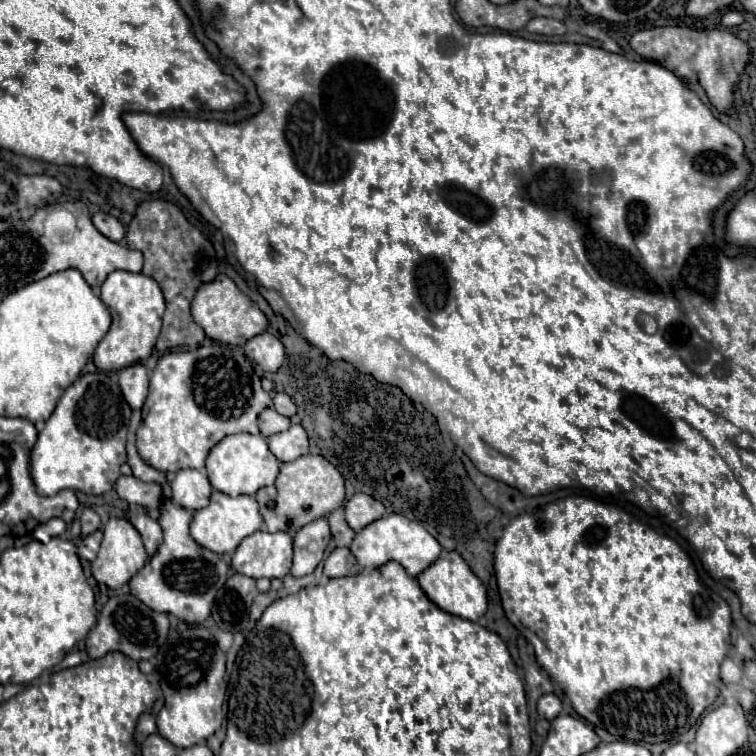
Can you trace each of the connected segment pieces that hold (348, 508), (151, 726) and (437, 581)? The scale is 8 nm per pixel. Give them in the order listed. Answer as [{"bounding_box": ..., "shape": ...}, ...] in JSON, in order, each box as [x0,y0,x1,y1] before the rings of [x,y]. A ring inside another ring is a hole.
[{"bounding_box":[345,494,385,532],"shape":[[[355,494],[345,504],[345,520],[353,528],[353,532],[363,530],[367,524],[383,516],[385,516],[385,506],[367,494]]]},{"bounding_box":[137,713,157,736],"shape":[[[143,713],[137,722],[137,729],[141,733],[147,734],[145,736],[155,733],[157,730],[155,717],[149,713]]]},{"bounding_box":[417,552,487,622],"shape":[[[441,552],[439,560],[433,562],[425,572],[421,572],[417,576],[417,582],[423,588],[423,592],[429,596],[431,602],[435,602],[441,610],[445,610],[445,612],[449,612],[453,616],[477,622],[485,614],[485,610],[487,610],[485,586],[471,572],[471,568],[459,556],[459,552]]]}]

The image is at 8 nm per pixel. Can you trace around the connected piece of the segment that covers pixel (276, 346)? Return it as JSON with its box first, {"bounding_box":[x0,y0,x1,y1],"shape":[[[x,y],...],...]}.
{"bounding_box":[243,332,285,372],"shape":[[[263,332],[263,334],[247,340],[243,350],[245,350],[245,356],[249,360],[253,360],[255,364],[259,364],[265,372],[277,372],[285,358],[283,344],[269,332]]]}

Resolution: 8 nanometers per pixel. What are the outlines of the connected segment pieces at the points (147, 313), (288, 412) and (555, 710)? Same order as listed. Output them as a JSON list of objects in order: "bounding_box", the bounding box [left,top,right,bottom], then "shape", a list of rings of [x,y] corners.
[{"bounding_box":[93,270,165,372],"shape":[[[115,270],[107,276],[107,280],[101,286],[101,300],[109,308],[113,324],[93,354],[95,366],[105,372],[121,370],[129,364],[135,364],[151,356],[161,330],[161,316],[165,312],[165,300],[159,284],[141,272],[135,274],[135,272]]]},{"bounding_box":[273,392,295,418],"shape":[[[277,392],[277,394],[275,394],[275,398],[273,398],[273,408],[275,408],[277,412],[281,412],[283,416],[287,416],[287,418],[291,418],[291,416],[295,414],[295,404],[293,404],[293,400],[291,400],[285,392]]]},{"bounding_box":[537,694,561,720],"shape":[[[545,694],[537,702],[537,712],[545,720],[553,720],[561,712],[561,700],[555,694]]]}]

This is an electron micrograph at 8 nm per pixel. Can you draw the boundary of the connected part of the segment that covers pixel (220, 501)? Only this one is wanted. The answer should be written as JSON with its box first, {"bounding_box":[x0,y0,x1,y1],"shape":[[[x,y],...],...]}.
{"bounding_box":[191,492,263,554],"shape":[[[213,492],[211,494],[211,504],[207,508],[201,508],[197,512],[193,512],[193,520],[191,520],[191,536],[197,544],[201,544],[203,548],[209,548],[215,554],[233,554],[237,544],[257,532],[261,528],[263,520],[259,514],[259,506],[257,500],[253,496],[227,496],[223,492]]]}

